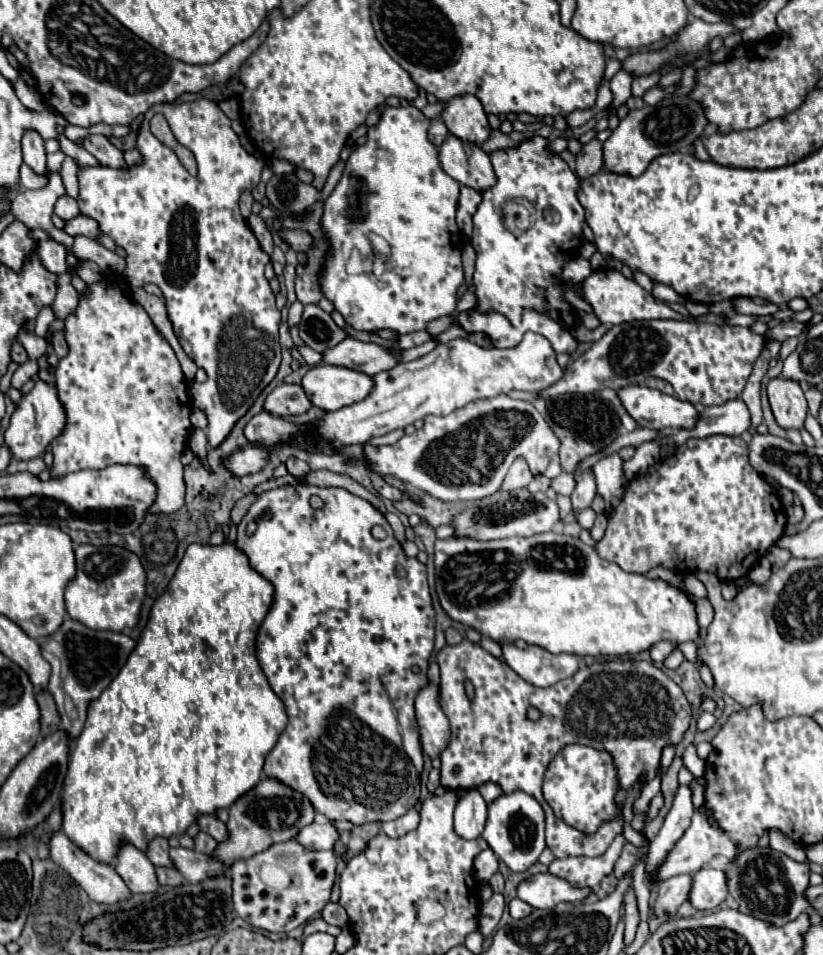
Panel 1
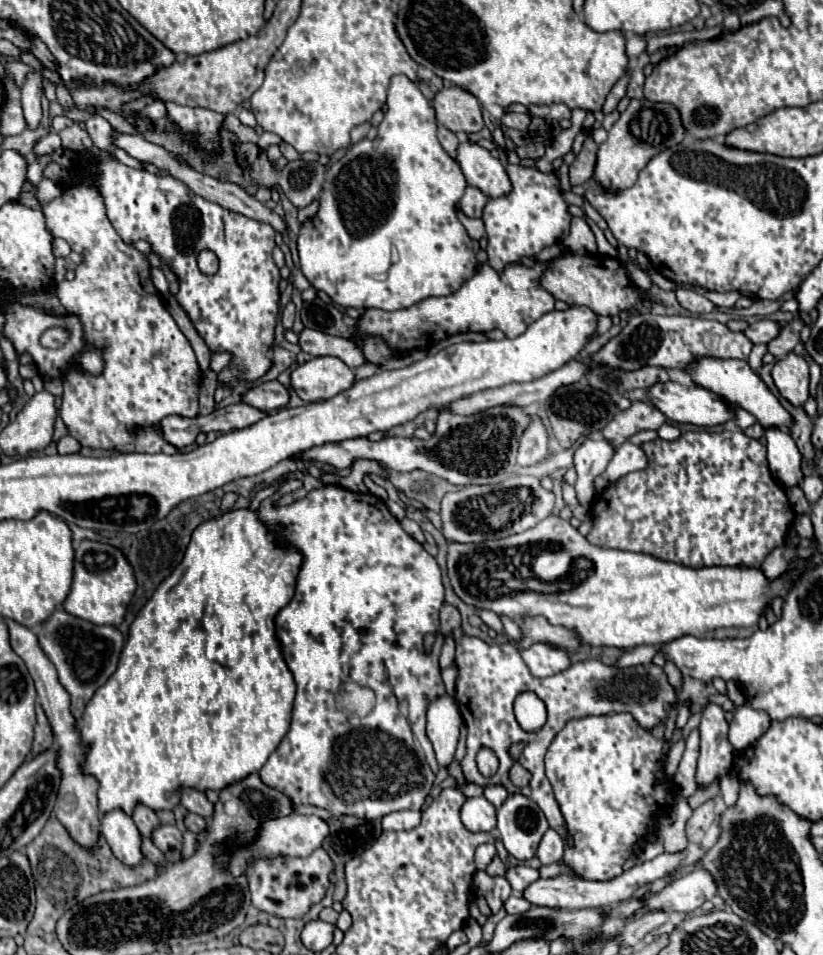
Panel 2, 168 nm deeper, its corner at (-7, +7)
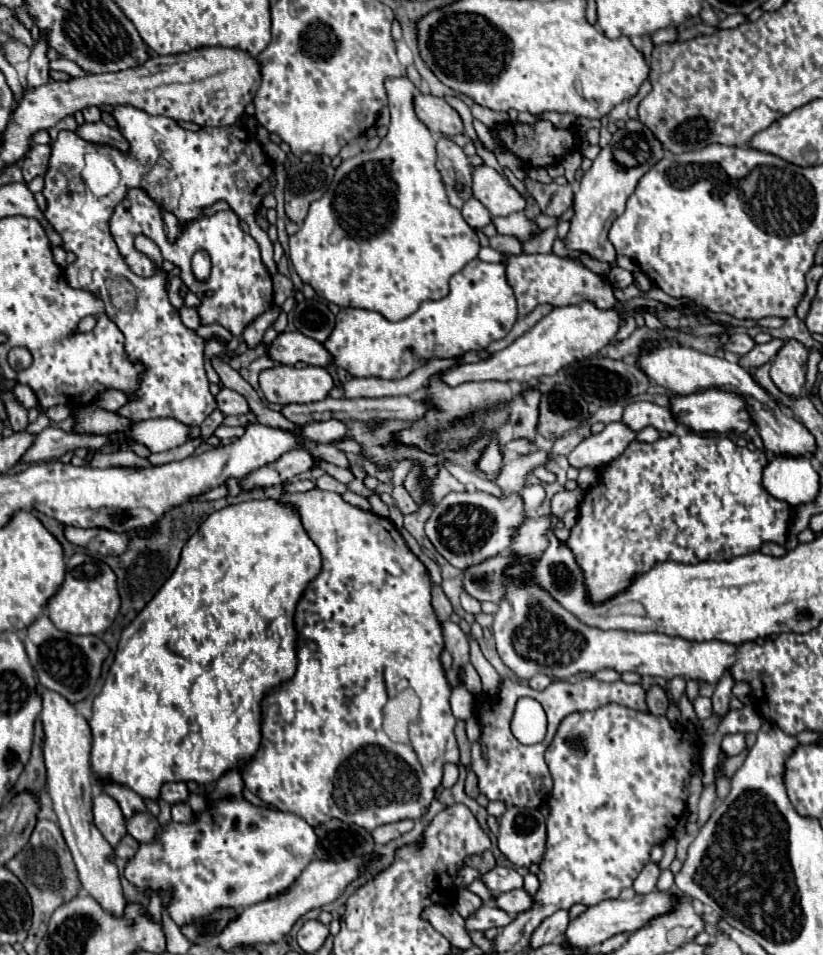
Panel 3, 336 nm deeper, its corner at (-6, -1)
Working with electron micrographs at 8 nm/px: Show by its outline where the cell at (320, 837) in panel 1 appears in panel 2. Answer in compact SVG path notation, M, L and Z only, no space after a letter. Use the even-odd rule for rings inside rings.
M290 814L286 818L278 818L278 820L266 820L260 828L260 834L256 838L256 842L250 848L242 848L234 854L232 864L230 864L230 872L234 876L240 876L246 872L246 864L248 862L256 862L262 856L278 856L278 854L286 854L286 856L310 856L316 848L322 846L326 834L328 834L328 824L318 818L318 816L302 816L302 814Z

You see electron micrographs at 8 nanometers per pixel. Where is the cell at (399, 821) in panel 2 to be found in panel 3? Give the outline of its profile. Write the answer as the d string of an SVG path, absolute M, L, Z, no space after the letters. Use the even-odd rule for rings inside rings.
M399 820L399 822L393 822L393 824L383 824L379 828L375 828L371 832L373 840L375 840L375 846L383 846L387 844L389 840L395 840L399 838L401 834L409 832L413 828L413 820Z

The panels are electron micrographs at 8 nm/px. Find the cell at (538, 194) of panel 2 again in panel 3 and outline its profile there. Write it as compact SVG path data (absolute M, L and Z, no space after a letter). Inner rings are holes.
M515 212L511 216L505 218L493 218L493 224L497 228L499 234L507 234L507 236L515 236L521 242L525 242L527 238L531 238L533 234L537 234L539 230L535 228L533 220L529 220L523 212Z

